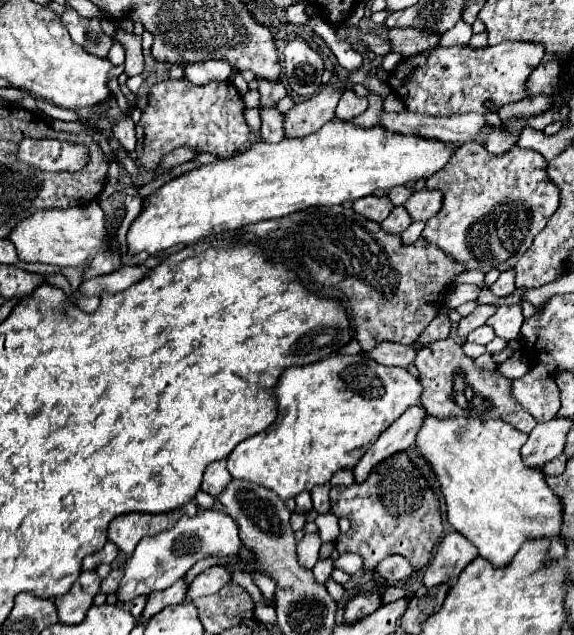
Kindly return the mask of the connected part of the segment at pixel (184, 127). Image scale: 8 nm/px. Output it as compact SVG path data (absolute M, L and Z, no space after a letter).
M164 80L150 88L148 106L136 124L136 158L146 172L154 172L162 156L180 146L190 146L198 152L210 152L220 158L230 158L250 138L250 126L244 120L244 102L232 82L210 82L196 86L188 80Z

